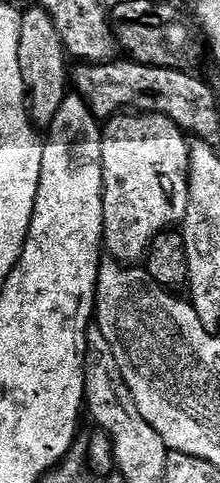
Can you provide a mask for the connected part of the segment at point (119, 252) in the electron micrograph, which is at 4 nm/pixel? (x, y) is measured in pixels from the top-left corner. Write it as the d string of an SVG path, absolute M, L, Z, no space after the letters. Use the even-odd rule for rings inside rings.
M125 112L108 119L102 131L103 244L116 262L135 264L159 234L178 227L187 215L190 145L186 133L163 114Z

